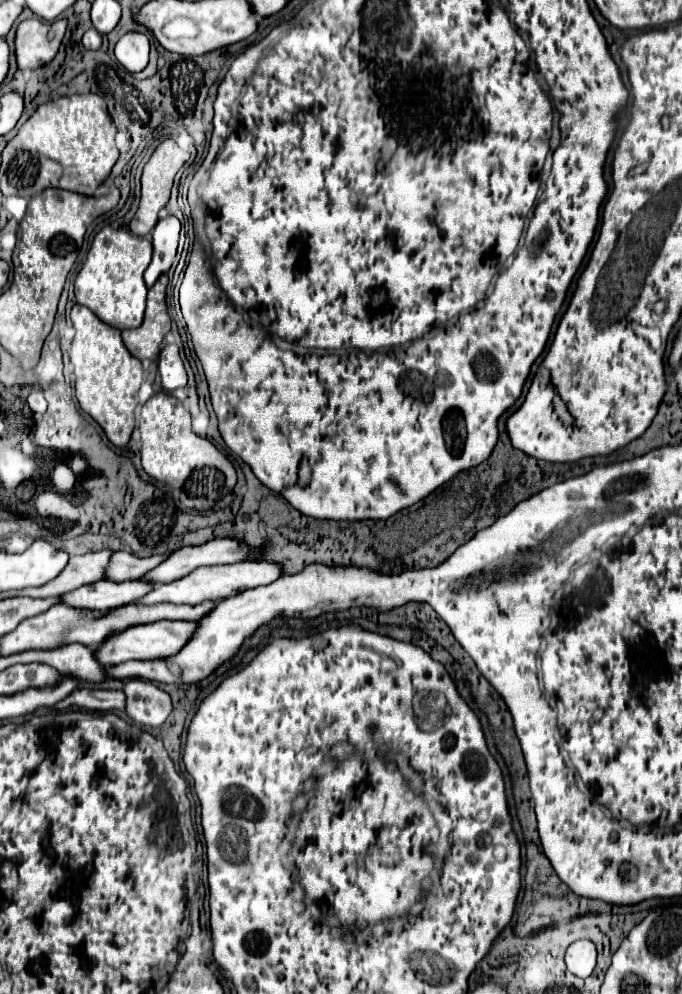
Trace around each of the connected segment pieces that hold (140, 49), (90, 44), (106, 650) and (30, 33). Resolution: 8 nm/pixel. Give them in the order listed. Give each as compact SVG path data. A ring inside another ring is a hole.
M126 32L114 48L116 60L128 72L144 70L148 64L148 54L150 54L150 40L144 32Z
M90 28L90 30L82 36L82 46L88 48L88 50L98 50L100 44L102 44L102 36L100 36L94 28Z
M170 620L132 626L124 632L114 634L108 640L104 640L104 644L98 648L96 656L104 664L120 664L120 662L128 662L128 660L170 658L184 648L184 642L188 642L188 638L192 638L192 634L196 632L196 626L198 626L198 622L170 622Z
M24 20L16 30L16 56L20 68L40 68L56 56L66 32L66 20Z

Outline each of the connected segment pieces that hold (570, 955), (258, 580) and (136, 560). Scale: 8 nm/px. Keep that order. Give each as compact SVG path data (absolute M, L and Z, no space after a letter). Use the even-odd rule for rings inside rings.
M578 940L570 944L566 952L566 966L578 978L588 978L596 966L596 946L590 940Z
M238 562L238 564L226 564L226 566L202 566L194 570L192 574L168 582L158 584L150 594L146 594L138 604L158 604L158 602L172 602L172 604L200 604L206 600L222 600L228 596L236 596L248 588L256 588L262 584L272 584L276 578L280 578L280 566L276 562Z
M116 552L110 558L108 564L108 580L112 582L124 582L124 580L140 580L148 570L158 566L164 558L168 558L170 552L160 554L160 556L150 556L150 558L140 558L128 552Z

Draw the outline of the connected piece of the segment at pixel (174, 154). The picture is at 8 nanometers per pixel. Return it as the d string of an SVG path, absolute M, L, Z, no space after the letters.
M168 138L168 140L164 140L154 150L154 154L150 156L150 160L146 162L144 172L142 172L142 198L140 198L140 208L138 208L136 216L134 216L134 220L130 222L130 230L136 236L148 236L152 232L152 228L156 226L158 212L166 206L166 202L170 198L170 190L172 190L172 184L174 184L174 176L186 164L186 160L188 160L188 152L180 150L178 144Z

